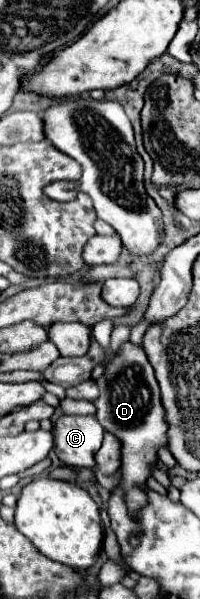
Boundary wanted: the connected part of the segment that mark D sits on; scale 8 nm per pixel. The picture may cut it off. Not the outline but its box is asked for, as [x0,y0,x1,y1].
[95,341,167,509]

